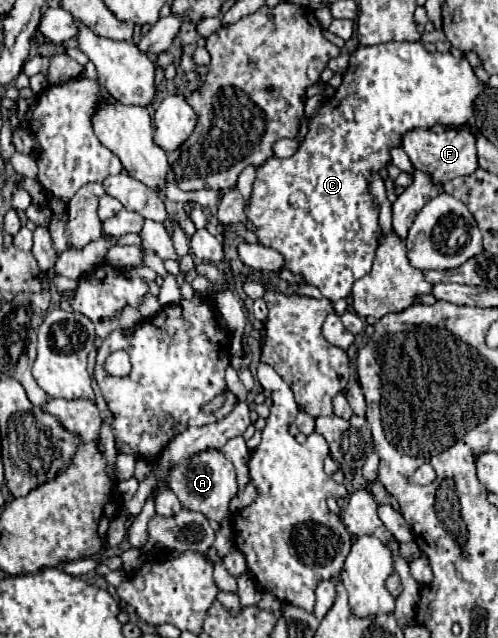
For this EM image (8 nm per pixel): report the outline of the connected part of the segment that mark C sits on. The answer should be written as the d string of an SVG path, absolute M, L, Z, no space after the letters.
M388 42L388 44L376 44L376 46L358 46L350 54L348 68L342 74L342 84L338 86L334 96L324 100L320 104L320 108L316 110L316 114L308 120L308 134L300 142L298 150L290 158L276 158L276 156L272 156L272 158L268 158L258 168L258 174L256 174L256 180L254 180L254 186L252 186L252 196L250 196L250 200L248 200L246 208L244 208L246 218L254 226L254 234L258 238L258 242L268 246L268 248L278 250L284 256L284 268L290 270L292 274L300 274L304 282L314 284L316 288L320 288L324 298L340 300L340 298L350 296L352 284L372 270L372 260L374 260L374 254L376 254L376 248L378 248L378 236L380 236L378 212L380 212L380 208L378 208L378 202L374 200L374 196L370 194L370 188L368 188L370 176L374 172L380 172L382 168L388 166L388 162L392 160L390 158L390 150L394 146L398 146L398 140L404 136L404 132L410 132L414 128L432 128L436 124L440 124L440 126L454 126L454 128L464 126L470 120L470 116L472 116L472 104L474 104L474 100L476 100L476 96L480 92L482 92L482 86L480 86L478 78L474 76L472 66L468 64L468 60L462 54L452 54L452 52L430 54L424 48L422 42Z

